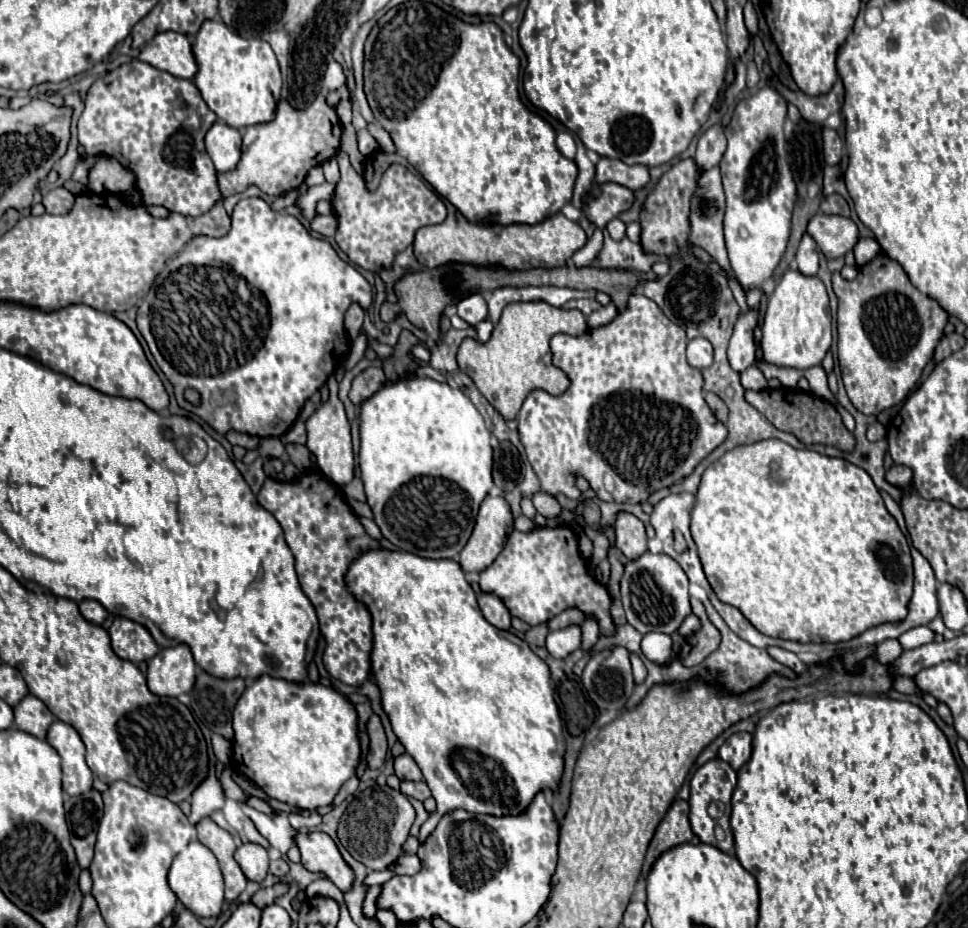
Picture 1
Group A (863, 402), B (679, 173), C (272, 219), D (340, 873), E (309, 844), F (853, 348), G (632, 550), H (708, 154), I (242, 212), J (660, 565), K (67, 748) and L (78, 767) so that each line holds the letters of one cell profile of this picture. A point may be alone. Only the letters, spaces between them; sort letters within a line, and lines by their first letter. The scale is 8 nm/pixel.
A F
B
C I
D E
G
H
J
K L

